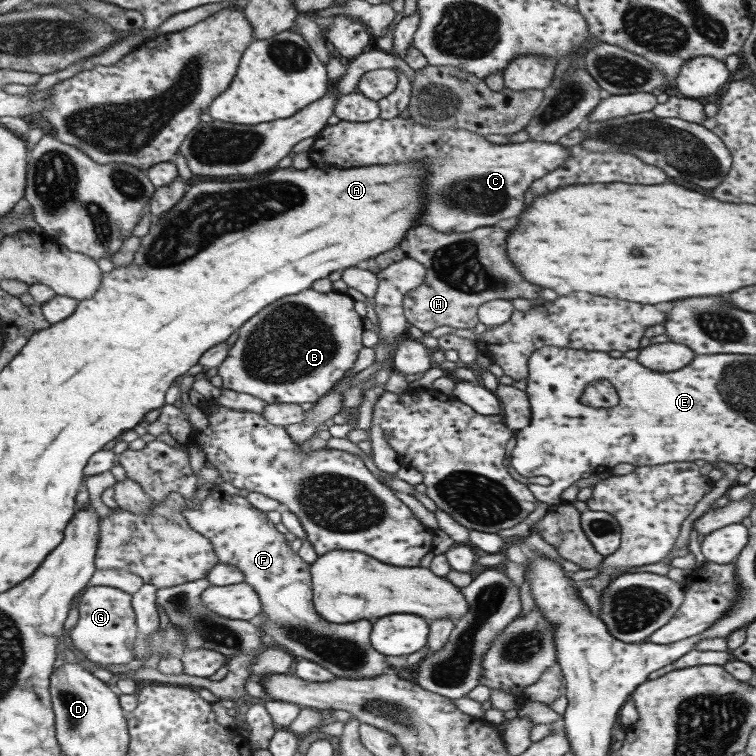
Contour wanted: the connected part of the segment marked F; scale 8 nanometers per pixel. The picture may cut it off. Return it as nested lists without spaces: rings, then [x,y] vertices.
[[[218,487],[210,490],[210,494],[200,503],[200,508],[184,507],[182,514],[186,522],[196,532],[210,539],[218,562],[238,567],[244,573],[244,581],[248,583],[260,597],[262,603],[261,629],[272,637],[278,648],[286,650],[295,656],[302,656],[326,668],[335,677],[367,679],[382,675],[390,664],[384,662],[384,656],[378,654],[370,644],[370,630],[373,628],[372,620],[362,619],[347,624],[333,624],[325,622],[313,610],[312,582],[310,564],[306,563],[290,543],[286,541],[274,523],[268,520],[266,513],[252,506],[249,500],[238,495],[222,492]]]

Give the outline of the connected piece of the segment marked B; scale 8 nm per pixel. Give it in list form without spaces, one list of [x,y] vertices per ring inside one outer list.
[[[312,287],[279,298],[252,316],[238,329],[238,339],[229,349],[228,357],[218,368],[222,387],[243,394],[250,394],[268,404],[315,403],[325,396],[351,370],[364,348],[362,332],[363,318],[354,311],[355,300],[345,293],[332,290],[317,292]]]

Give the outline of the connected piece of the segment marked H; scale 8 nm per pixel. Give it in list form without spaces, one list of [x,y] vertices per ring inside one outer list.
[[[418,225],[406,231],[406,237],[402,237],[398,246],[386,251],[381,255],[360,264],[373,273],[380,272],[383,268],[395,262],[411,258],[422,263],[427,270],[424,282],[406,293],[404,299],[404,314],[409,326],[416,326],[422,332],[429,333],[438,326],[450,326],[450,328],[469,328],[472,329],[480,322],[478,320],[478,307],[490,300],[513,300],[514,298],[528,298],[528,300],[539,301],[540,288],[534,288],[512,264],[508,258],[506,250],[506,238],[508,232],[500,226],[476,227],[470,232],[436,232],[434,228]]]

